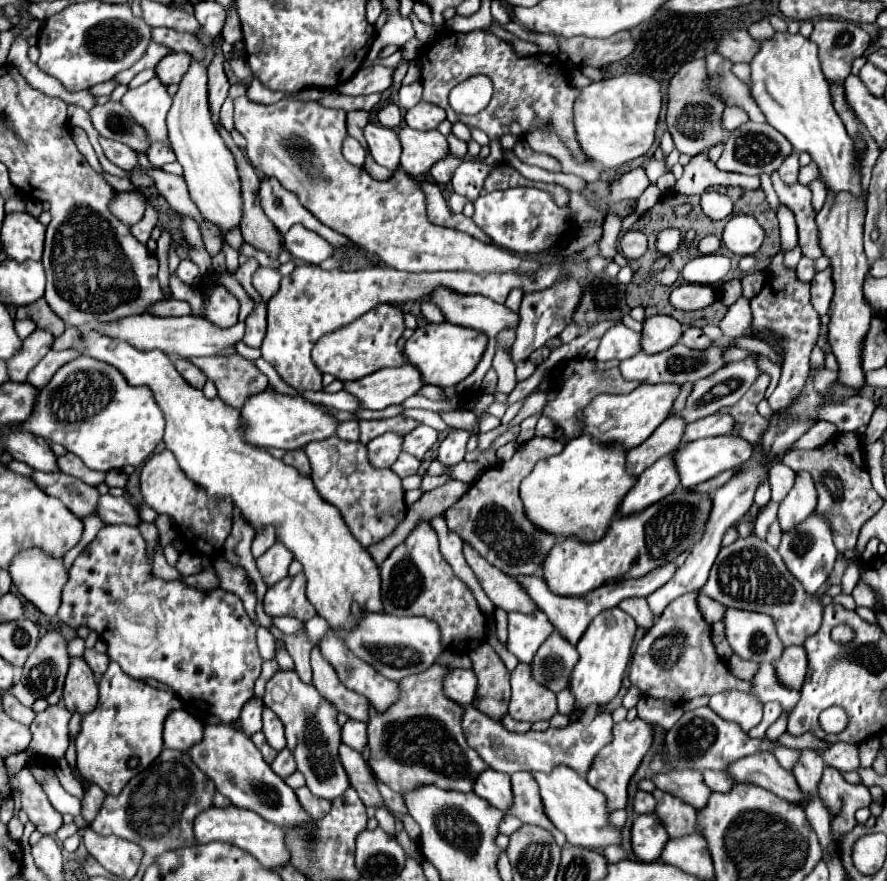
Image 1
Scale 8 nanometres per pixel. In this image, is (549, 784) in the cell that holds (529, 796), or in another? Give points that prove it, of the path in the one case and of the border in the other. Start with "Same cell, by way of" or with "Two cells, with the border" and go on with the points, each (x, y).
Two cells, with the border (532, 772), (538, 783), (538, 790), (540, 790), (545, 813), (549, 817), (550, 822), (565, 835), (568, 844)

